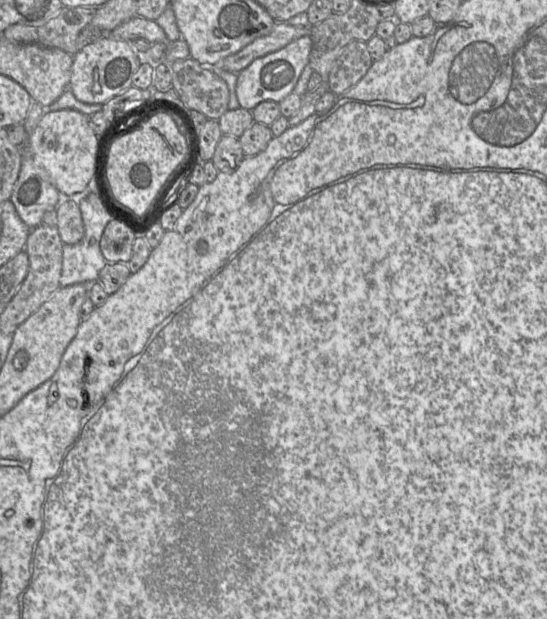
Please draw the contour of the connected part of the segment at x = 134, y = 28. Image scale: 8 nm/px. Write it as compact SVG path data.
M135 16L117 26L107 34L108 38L132 42L136 39L145 39L153 43L169 43L164 30L149 19Z

